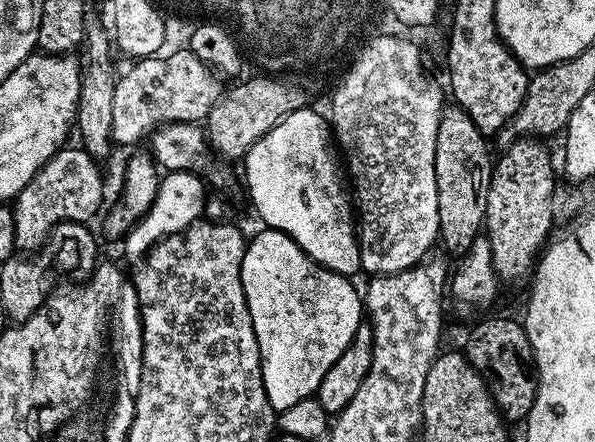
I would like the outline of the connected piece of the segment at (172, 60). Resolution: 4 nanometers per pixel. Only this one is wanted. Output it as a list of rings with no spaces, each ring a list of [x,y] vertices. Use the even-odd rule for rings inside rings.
[[[188,49],[173,51],[170,55],[158,53],[136,60],[134,67],[120,72],[115,85],[111,125],[112,140],[118,148],[133,147],[165,123],[201,123],[209,110],[220,101],[223,86],[217,80],[218,72]]]

